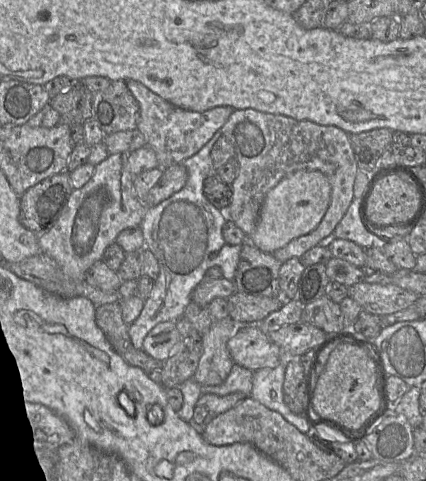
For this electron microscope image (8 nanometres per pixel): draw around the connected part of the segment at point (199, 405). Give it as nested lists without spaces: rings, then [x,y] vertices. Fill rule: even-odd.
[[[235,392],[225,396],[213,393],[204,393],[198,399],[189,425],[202,434],[206,426],[216,416],[228,411],[242,401],[246,396]]]

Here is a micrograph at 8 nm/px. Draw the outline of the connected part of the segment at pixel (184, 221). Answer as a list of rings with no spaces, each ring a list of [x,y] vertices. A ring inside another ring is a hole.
[[[218,130],[200,151],[182,162],[188,179],[181,190],[158,205],[146,208],[140,228],[145,248],[157,259],[160,272],[139,317],[128,326],[130,340],[136,349],[142,349],[144,338],[157,324],[176,322],[183,317],[193,290],[208,269],[219,267],[224,279],[232,281],[235,278],[242,245],[225,242],[222,227],[228,220],[226,212],[212,205],[203,193],[204,180],[214,174],[210,152],[221,136]]]

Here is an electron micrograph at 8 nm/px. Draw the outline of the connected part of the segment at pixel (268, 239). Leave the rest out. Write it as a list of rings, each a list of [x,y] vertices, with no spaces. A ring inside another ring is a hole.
[[[317,170],[293,172],[266,194],[256,229],[247,240],[259,250],[272,254],[290,241],[316,229],[329,207],[330,199],[331,185],[322,172]]]

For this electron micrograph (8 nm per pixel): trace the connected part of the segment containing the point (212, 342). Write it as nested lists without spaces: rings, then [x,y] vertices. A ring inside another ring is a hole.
[[[227,317],[214,321],[202,335],[202,355],[193,376],[201,386],[220,385],[230,374],[234,362],[227,343],[236,329],[236,323]]]

